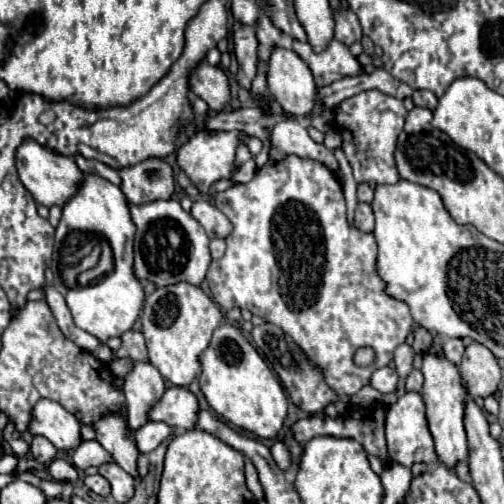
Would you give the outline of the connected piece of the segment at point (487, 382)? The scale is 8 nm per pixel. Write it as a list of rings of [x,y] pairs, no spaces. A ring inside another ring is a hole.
[[[471,342],[463,354],[463,362],[459,364],[459,372],[467,382],[467,390],[471,396],[493,396],[501,382],[501,368],[497,358],[489,348],[479,342]]]

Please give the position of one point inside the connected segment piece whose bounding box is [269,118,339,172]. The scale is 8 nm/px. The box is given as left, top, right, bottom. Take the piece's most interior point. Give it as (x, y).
(289, 136)

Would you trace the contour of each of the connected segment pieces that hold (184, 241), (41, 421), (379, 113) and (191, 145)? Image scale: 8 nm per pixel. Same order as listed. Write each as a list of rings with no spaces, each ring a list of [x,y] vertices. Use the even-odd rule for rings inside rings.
[[[173,198],[155,200],[149,204],[131,204],[129,214],[135,224],[135,276],[139,280],[153,282],[157,288],[165,288],[179,282],[189,282],[201,286],[205,280],[207,268],[211,264],[209,254],[209,238],[203,226],[181,208],[181,204]]]
[[[41,398],[31,410],[29,432],[33,436],[43,434],[55,448],[61,450],[77,448],[81,442],[79,428],[81,426],[77,418],[69,410],[65,410],[59,402]]]
[[[379,90],[361,92],[339,104],[339,112],[333,118],[337,132],[343,136],[343,152],[353,168],[357,182],[367,182],[371,188],[377,184],[395,184],[399,180],[393,152],[397,134],[403,130],[407,110],[401,100],[387,96]]]
[[[237,130],[215,132],[215,136],[207,136],[207,132],[197,132],[179,148],[177,164],[199,188],[199,192],[205,194],[213,182],[229,178],[233,174],[233,160],[239,136],[241,134]]]

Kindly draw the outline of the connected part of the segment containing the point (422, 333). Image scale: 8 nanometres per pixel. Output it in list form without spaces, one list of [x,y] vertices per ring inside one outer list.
[[[417,328],[415,330],[415,342],[413,342],[413,350],[415,352],[419,352],[419,354],[427,352],[429,346],[431,346],[431,342],[433,342],[433,336],[425,328]]]

